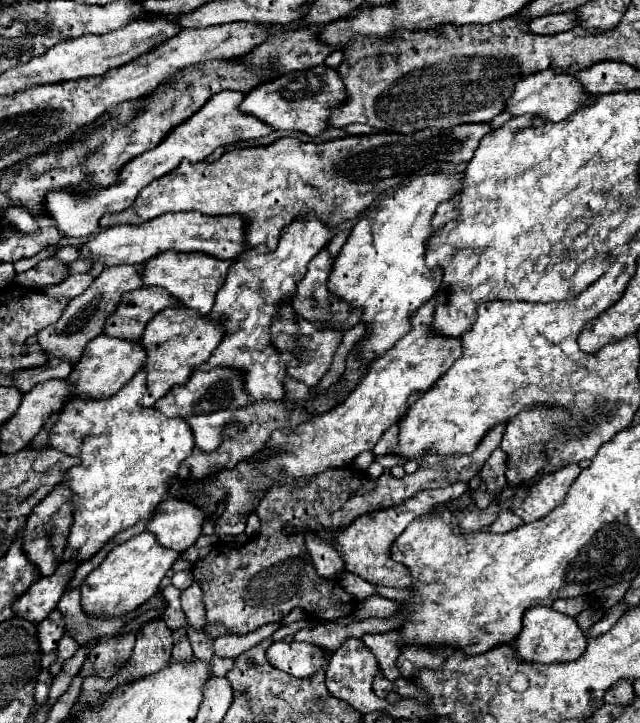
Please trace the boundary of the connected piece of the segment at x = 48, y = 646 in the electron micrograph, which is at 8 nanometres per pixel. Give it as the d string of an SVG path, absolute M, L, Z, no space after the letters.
M53 610L41 624L39 624L39 644L43 652L51 652L57 648L57 642L61 640L65 632L65 618L59 610Z

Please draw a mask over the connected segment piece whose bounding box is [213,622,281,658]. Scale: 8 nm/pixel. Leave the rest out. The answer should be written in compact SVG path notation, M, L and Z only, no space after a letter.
M275 622L275 624L261 626L261 628L253 630L251 634L245 634L245 636L233 636L233 634L219 636L219 638L213 640L215 654L217 654L217 656L227 656L227 658L237 658L237 656L241 656L243 650L251 650L251 648L257 646L259 642L271 638L271 634L277 632L279 628L281 628L281 624Z

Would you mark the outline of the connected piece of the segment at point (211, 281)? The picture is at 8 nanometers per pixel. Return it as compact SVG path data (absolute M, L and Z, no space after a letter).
M163 252L145 262L145 268L141 270L141 280L143 286L159 286L167 290L179 302L179 306L187 306L201 314L209 314L219 288L225 284L227 270L231 264L231 260L219 260L203 252Z

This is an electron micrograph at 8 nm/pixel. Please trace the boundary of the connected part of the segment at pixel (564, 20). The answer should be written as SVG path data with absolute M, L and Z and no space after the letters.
M575 10L565 12L565 14L549 14L541 16L529 22L529 30L533 34L559 34L565 30L571 30L575 26Z

